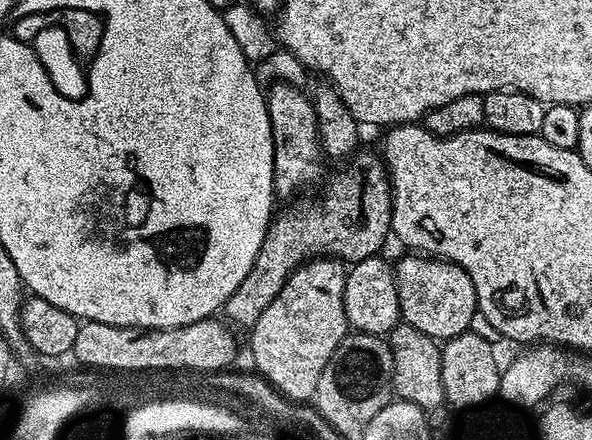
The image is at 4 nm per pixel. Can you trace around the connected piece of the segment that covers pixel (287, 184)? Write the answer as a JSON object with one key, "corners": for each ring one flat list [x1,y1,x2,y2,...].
{"corners":[[277,81,269,84,266,89,266,100,268,103,268,114,272,124,272,138,274,139,274,155,272,156,272,187,277,194,284,197,291,195,295,189,304,189,312,185,320,177,324,165,320,162,322,158,321,144,318,140,319,129,316,126,315,107,313,98,308,93,304,94,302,88,295,84]]}

